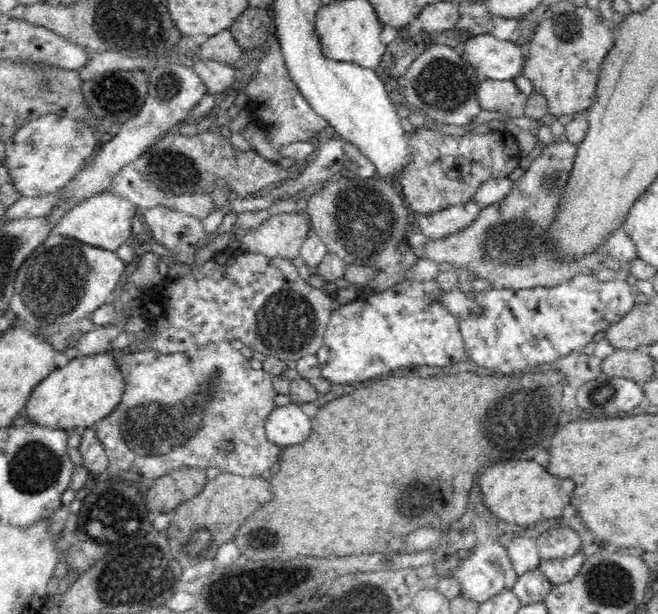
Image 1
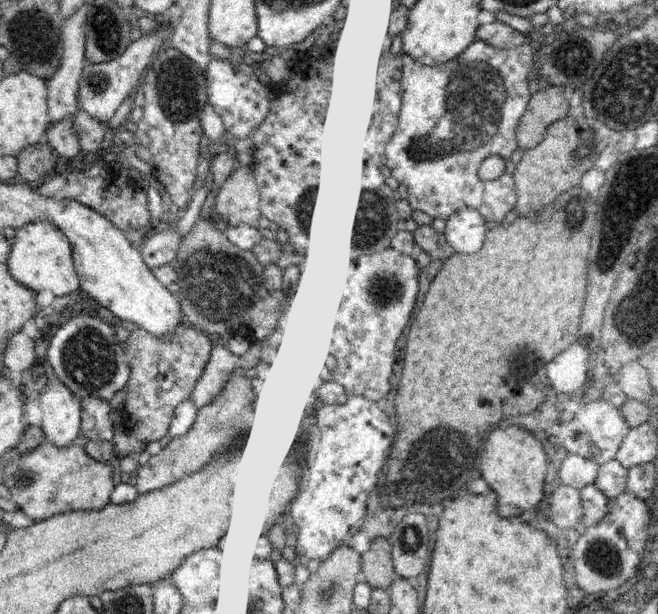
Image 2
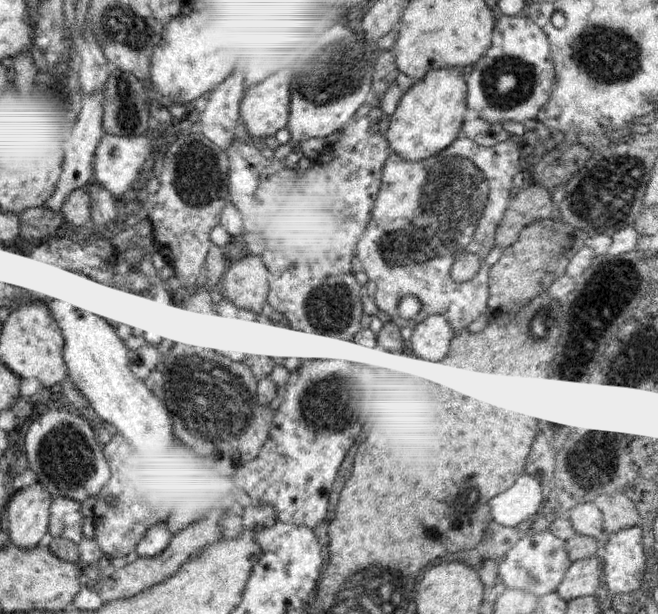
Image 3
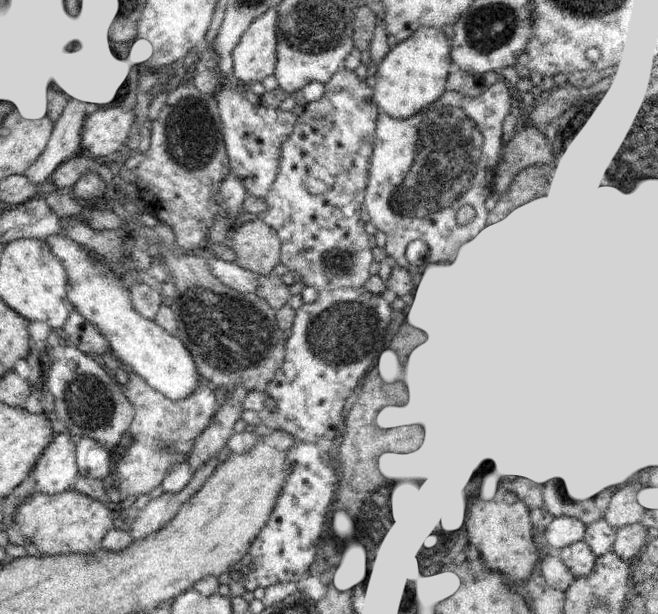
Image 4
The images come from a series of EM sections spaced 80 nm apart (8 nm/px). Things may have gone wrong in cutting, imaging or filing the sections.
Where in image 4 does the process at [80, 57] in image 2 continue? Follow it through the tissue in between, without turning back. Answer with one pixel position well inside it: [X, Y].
[64, 143]

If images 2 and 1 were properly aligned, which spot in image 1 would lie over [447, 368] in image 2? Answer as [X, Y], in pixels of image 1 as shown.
[429, 414]

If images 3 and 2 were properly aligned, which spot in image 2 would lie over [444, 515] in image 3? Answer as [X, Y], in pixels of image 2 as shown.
[497, 385]

